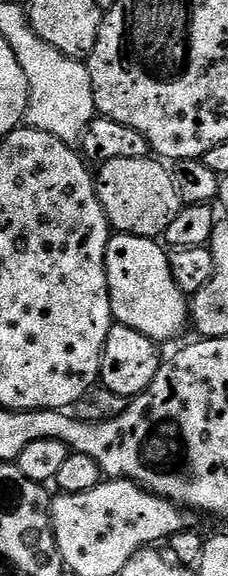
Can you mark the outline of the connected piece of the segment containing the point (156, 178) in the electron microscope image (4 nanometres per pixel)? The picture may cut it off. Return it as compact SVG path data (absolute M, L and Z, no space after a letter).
M114 158L99 165L95 177L98 202L102 202L109 225L117 233L160 238L170 222L178 218L182 201L178 190L174 190L171 171L159 159Z

